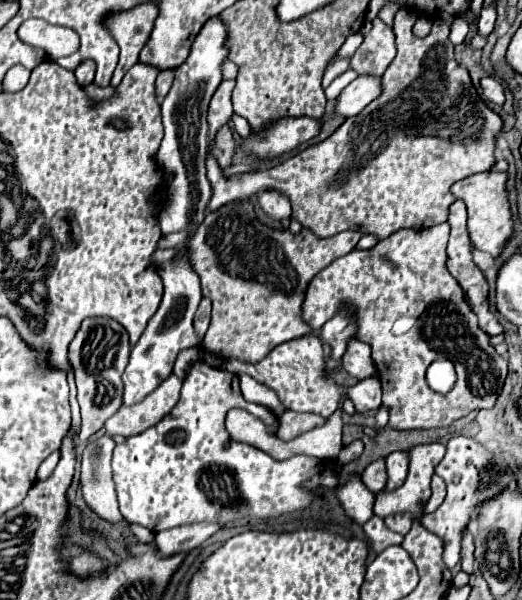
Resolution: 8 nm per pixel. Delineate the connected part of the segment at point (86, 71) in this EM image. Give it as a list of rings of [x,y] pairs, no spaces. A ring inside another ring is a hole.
[[[94,61],[82,63],[74,73],[76,73],[78,85],[80,85],[80,87],[86,87],[86,85],[92,83],[92,79],[94,79]]]

